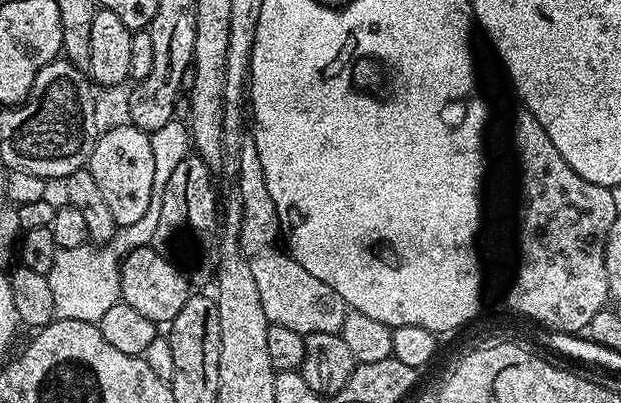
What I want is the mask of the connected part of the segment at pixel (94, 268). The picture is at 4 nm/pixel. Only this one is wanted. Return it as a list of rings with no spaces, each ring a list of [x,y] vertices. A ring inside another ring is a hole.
[[[173,118],[163,129],[151,132],[149,140],[155,153],[155,185],[151,185],[151,205],[147,213],[139,217],[132,225],[118,227],[104,243],[94,245],[92,242],[79,245],[75,249],[58,250],[51,282],[55,293],[56,318],[78,319],[97,324],[111,309],[111,305],[121,302],[121,261],[135,247],[148,247],[159,235],[159,213],[163,210],[163,189],[167,189],[167,180],[175,170],[175,165],[183,161],[191,151],[191,140],[188,126],[180,123],[180,118]]]

